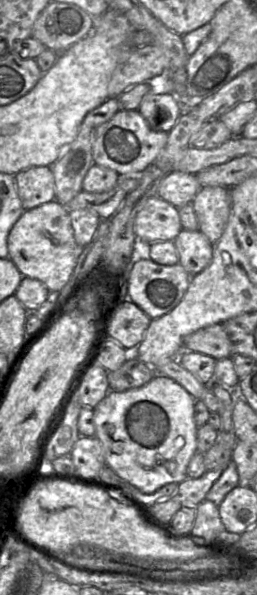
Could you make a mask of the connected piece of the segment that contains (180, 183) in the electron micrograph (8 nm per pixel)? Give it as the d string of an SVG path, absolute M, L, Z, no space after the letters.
M171 171L158 183L156 195L180 208L192 203L201 188L196 174Z

